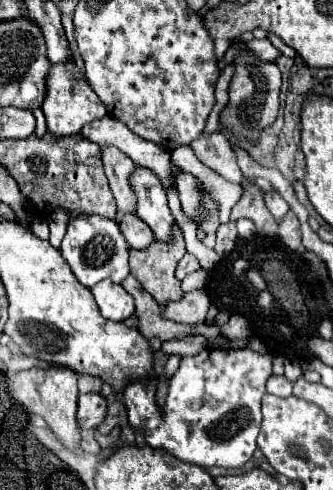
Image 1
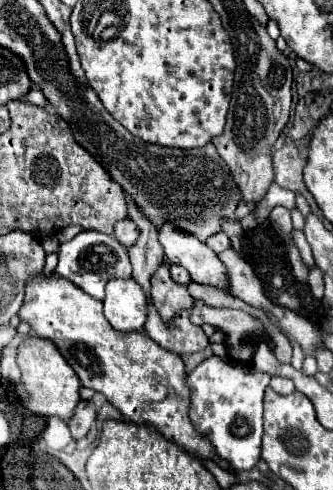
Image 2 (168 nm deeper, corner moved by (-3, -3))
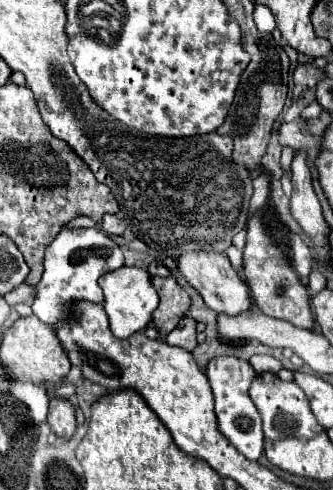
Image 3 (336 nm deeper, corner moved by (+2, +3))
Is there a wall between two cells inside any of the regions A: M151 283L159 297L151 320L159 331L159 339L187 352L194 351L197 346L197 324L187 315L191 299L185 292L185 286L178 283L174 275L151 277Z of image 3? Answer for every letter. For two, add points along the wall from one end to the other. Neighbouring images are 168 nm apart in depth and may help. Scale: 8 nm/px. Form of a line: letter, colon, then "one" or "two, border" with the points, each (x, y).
A: two, border (186, 313), (175, 326), (164, 339)

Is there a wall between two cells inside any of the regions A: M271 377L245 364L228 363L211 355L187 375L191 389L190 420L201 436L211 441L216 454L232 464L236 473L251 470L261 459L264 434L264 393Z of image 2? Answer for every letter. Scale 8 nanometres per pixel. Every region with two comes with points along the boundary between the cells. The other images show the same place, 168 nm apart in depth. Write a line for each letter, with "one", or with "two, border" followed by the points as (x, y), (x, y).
A: one

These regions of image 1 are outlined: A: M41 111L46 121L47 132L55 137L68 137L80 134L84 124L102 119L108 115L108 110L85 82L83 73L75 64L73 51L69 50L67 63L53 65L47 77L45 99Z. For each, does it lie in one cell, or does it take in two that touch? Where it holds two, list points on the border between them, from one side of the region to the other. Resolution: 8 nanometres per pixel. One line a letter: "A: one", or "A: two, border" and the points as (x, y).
A: one

